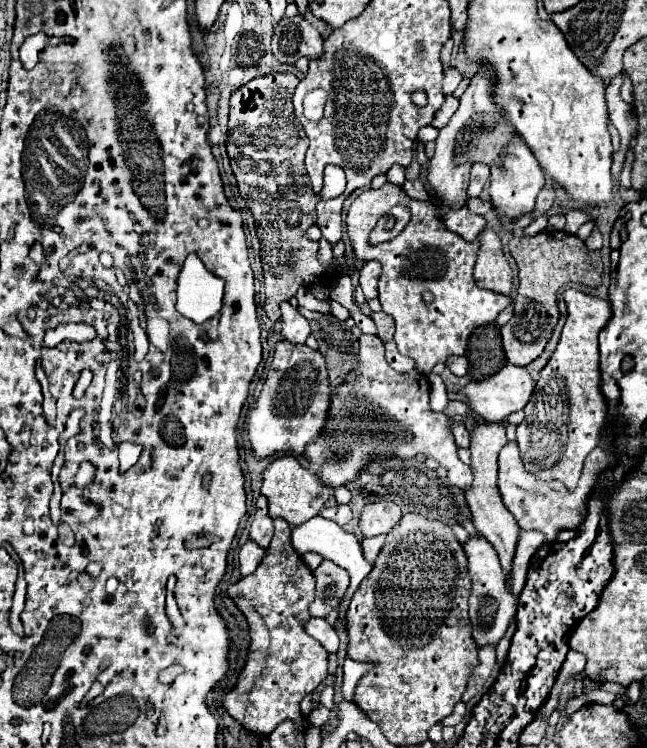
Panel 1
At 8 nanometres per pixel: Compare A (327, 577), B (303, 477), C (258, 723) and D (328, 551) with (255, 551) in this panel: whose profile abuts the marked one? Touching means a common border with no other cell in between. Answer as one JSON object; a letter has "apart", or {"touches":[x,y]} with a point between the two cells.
{"A":"apart","B":"apart","C":{"touches":[257,566]},"D":"apart"}

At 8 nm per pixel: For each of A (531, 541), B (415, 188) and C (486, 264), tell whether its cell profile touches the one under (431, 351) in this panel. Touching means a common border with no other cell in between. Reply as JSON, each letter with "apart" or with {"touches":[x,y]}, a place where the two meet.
{"A":"apart","B":{"touches":[413,198]},"C":{"touches":[474,277]}}

